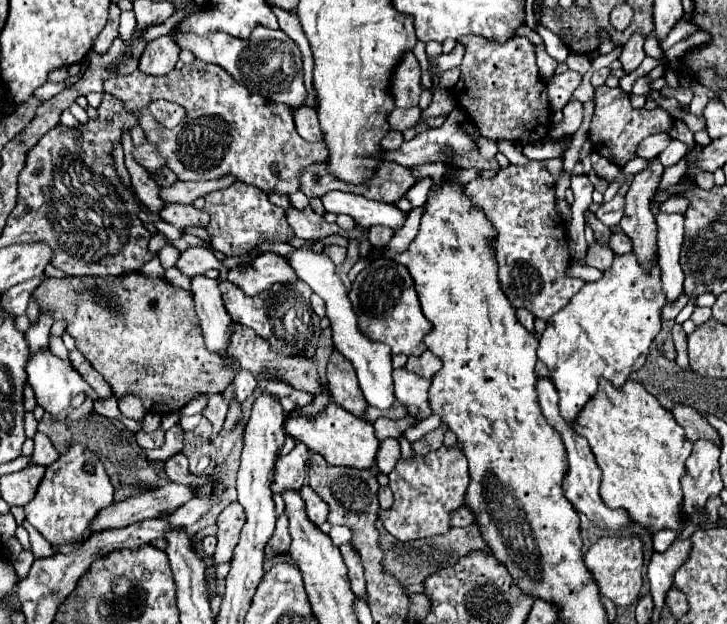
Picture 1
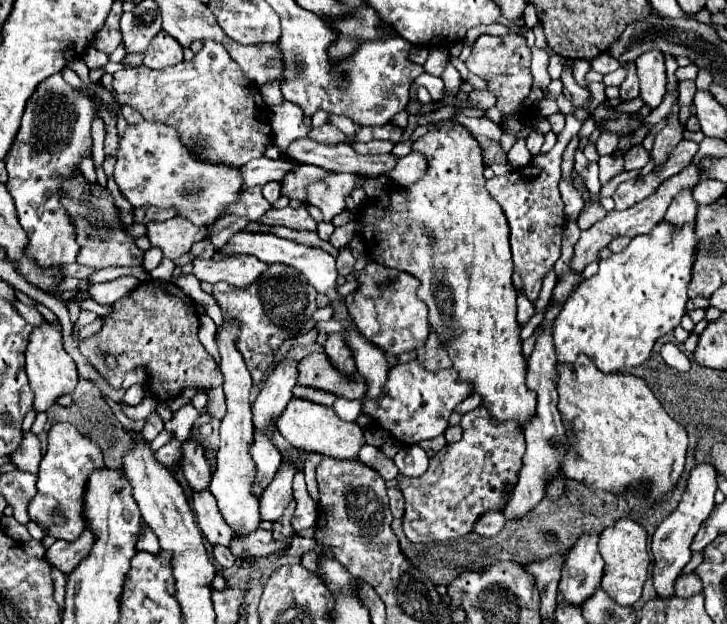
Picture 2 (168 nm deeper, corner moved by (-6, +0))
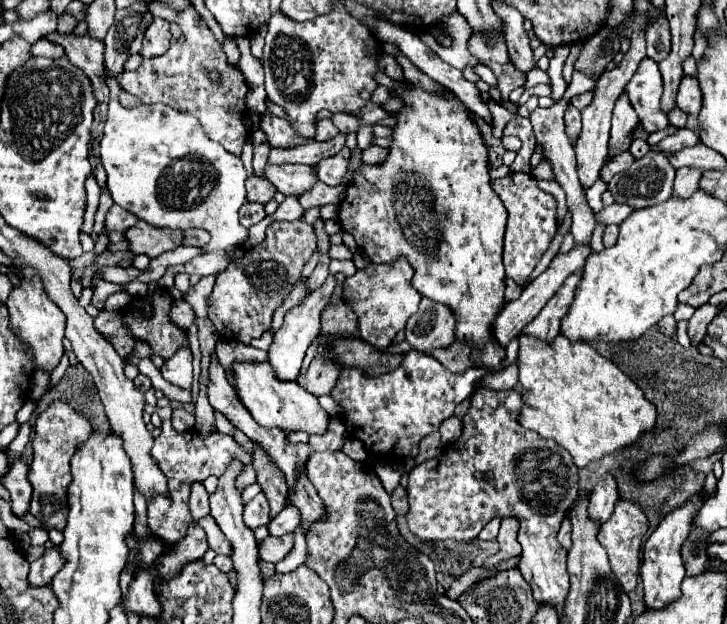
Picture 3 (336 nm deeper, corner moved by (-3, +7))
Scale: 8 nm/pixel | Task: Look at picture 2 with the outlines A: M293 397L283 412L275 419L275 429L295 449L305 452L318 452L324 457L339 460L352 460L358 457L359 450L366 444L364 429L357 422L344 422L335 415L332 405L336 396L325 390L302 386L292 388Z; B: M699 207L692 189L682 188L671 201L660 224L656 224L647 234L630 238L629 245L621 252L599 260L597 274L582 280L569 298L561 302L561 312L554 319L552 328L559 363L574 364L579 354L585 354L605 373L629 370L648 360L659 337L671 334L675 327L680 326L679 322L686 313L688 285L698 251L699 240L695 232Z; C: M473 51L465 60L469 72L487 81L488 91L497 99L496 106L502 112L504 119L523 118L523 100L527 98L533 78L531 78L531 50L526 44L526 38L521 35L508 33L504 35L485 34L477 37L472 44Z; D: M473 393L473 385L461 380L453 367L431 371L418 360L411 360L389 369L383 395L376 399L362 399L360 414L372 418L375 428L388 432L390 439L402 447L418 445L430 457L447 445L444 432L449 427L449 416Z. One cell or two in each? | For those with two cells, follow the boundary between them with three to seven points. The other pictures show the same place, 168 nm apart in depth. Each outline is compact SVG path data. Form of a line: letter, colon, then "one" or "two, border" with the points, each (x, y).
A: two, border (294, 397), (303, 397), (331, 407)
B: two, border (663, 219), (670, 221), (677, 228), (686, 221), (695, 221)
C: one
D: two, border (443, 435), (439, 434), (423, 439), (418, 445)

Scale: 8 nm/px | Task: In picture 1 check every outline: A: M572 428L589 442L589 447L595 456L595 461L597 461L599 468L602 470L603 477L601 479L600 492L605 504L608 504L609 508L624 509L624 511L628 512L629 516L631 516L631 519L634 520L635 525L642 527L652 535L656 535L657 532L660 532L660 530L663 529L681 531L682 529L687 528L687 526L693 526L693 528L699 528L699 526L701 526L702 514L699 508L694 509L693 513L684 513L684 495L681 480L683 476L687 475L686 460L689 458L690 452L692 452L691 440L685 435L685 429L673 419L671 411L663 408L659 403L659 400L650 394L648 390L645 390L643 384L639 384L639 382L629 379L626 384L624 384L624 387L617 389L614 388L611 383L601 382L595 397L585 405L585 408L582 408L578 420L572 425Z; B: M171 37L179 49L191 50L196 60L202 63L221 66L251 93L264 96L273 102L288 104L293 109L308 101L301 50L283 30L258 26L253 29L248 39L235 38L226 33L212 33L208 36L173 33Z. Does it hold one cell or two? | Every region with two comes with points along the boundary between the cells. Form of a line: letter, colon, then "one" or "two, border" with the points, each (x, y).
A: one
B: one

